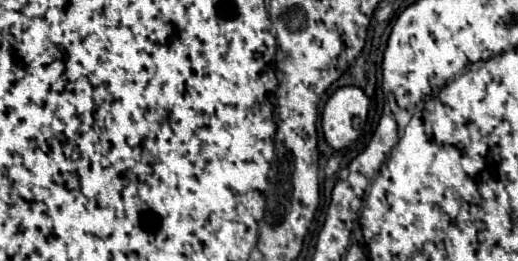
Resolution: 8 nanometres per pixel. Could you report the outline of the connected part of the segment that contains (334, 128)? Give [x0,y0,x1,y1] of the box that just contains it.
[321,87,369,149]

